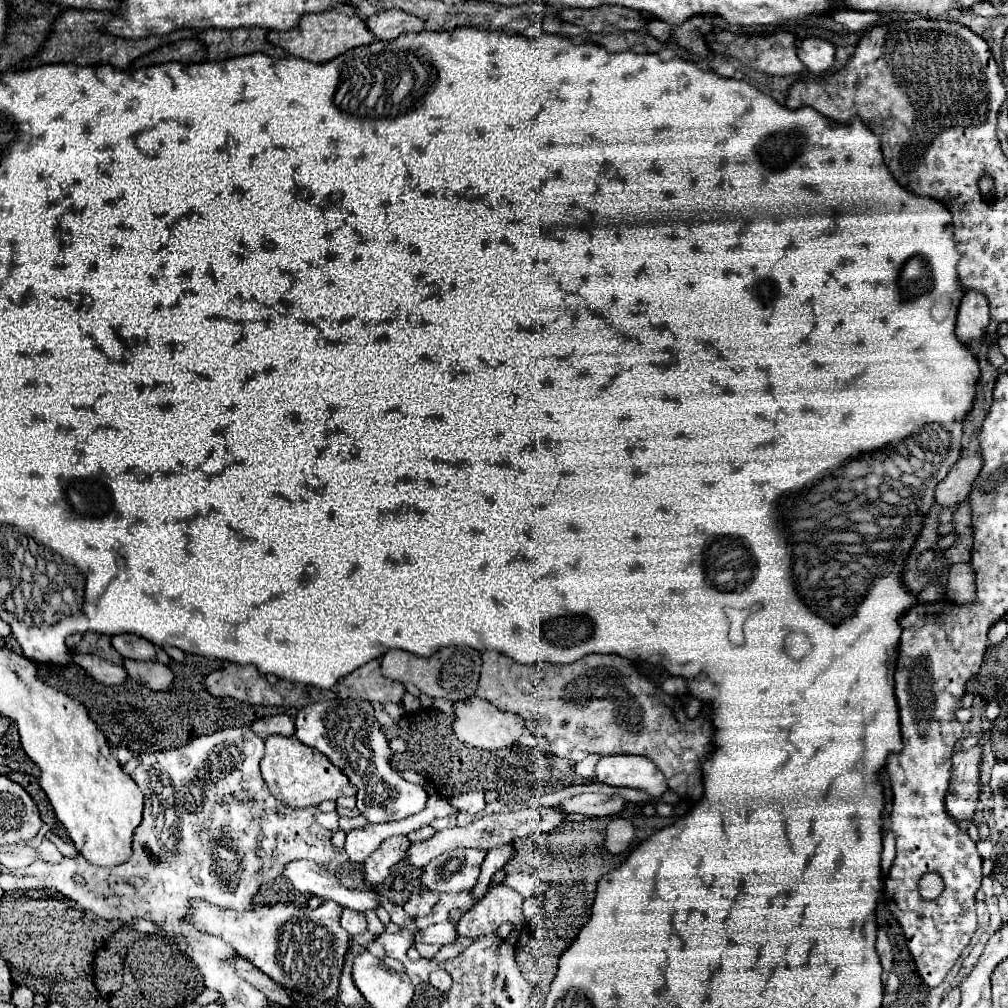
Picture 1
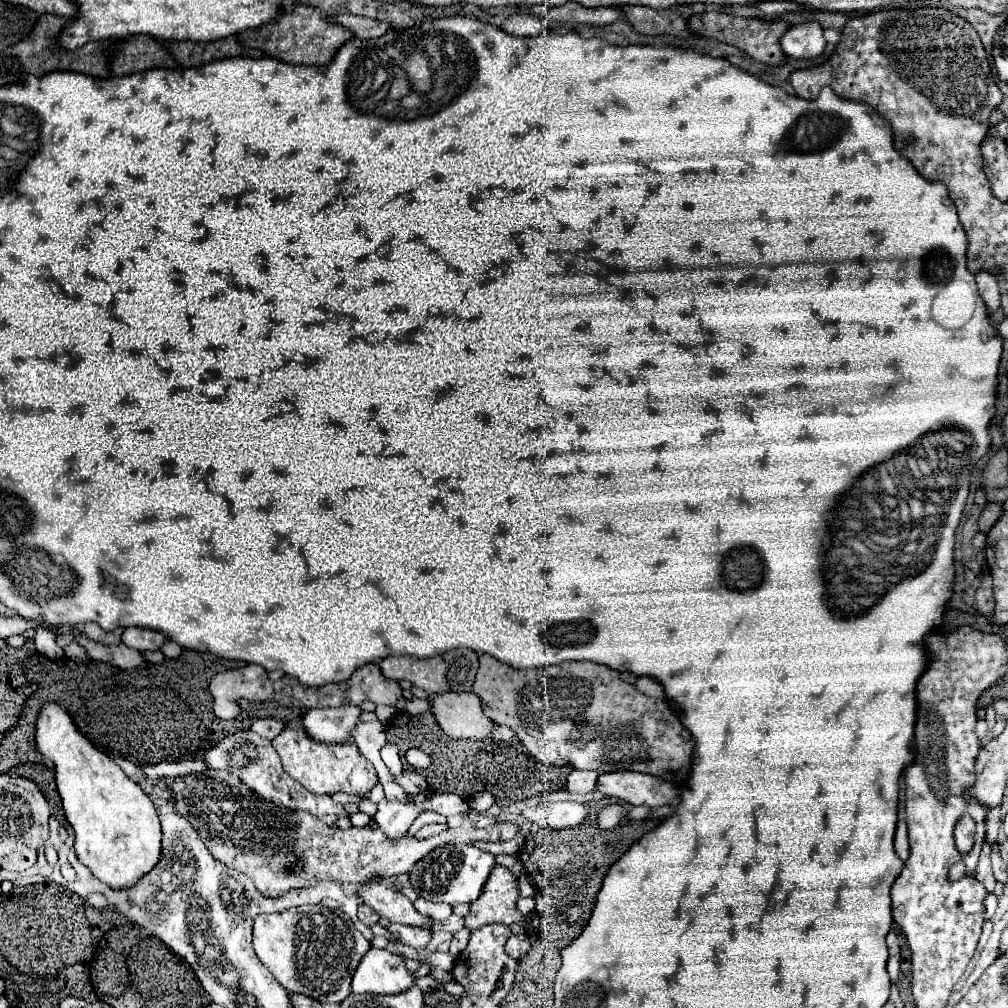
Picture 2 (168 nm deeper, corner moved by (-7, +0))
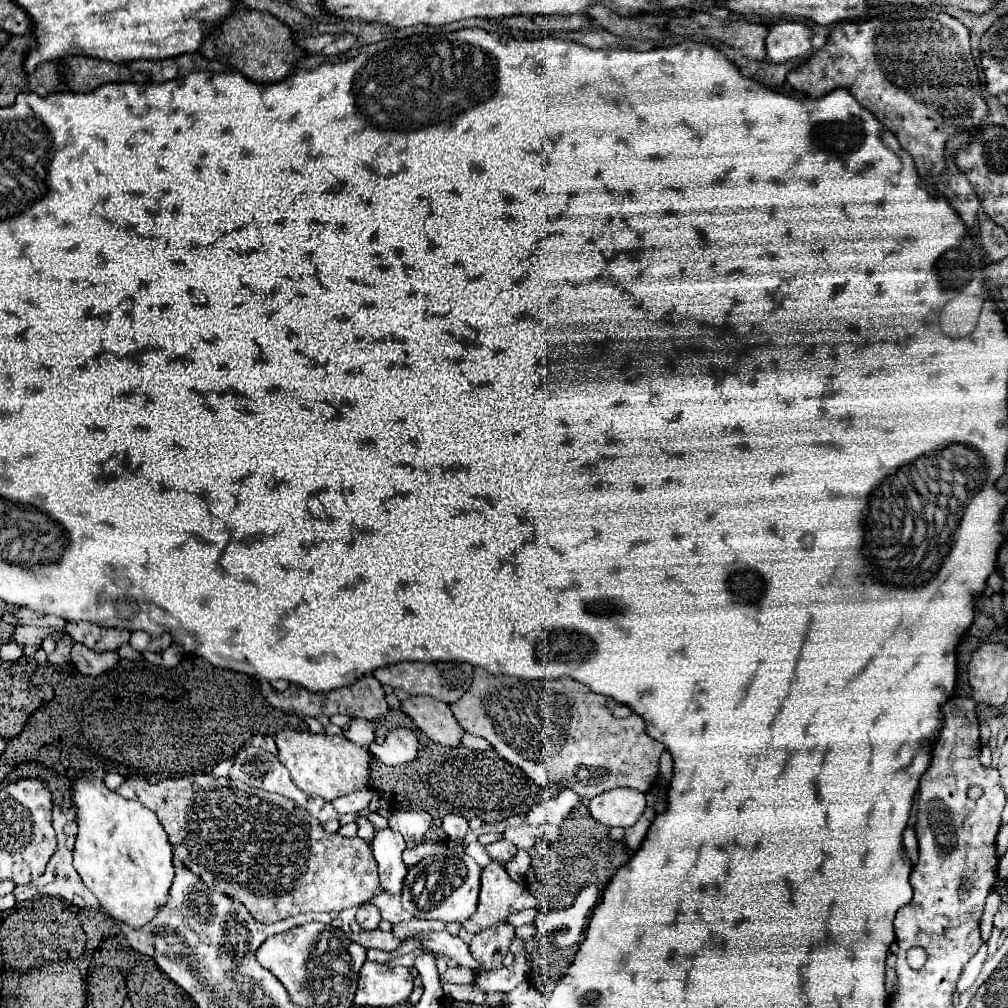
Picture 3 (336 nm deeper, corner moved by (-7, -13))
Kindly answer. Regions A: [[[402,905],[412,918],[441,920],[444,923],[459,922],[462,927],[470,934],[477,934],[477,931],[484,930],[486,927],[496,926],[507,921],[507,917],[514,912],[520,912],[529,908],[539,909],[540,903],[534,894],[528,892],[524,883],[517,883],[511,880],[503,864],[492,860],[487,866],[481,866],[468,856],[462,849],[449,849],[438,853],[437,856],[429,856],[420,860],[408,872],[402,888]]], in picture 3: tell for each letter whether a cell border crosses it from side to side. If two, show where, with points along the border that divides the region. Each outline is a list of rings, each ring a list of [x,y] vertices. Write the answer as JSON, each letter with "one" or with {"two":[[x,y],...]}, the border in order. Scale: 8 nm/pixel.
{"A":{"two":[[481,869],[476,907],[473,913],[462,923]]}}

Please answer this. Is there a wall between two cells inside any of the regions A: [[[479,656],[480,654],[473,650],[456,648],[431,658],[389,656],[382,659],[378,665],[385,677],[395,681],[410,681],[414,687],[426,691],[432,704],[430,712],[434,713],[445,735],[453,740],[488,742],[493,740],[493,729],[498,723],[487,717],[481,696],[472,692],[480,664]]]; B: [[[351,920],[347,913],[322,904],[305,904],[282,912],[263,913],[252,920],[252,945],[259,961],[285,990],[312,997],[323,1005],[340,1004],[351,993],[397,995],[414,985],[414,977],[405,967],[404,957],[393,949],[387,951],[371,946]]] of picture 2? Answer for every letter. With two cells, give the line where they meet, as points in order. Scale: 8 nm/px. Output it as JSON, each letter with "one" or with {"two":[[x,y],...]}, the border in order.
{"A":{"two":[[471,692],[446,691],[430,696]]},"B":{"two":[[372,946],[363,955],[354,970],[350,981],[352,992]]}}

